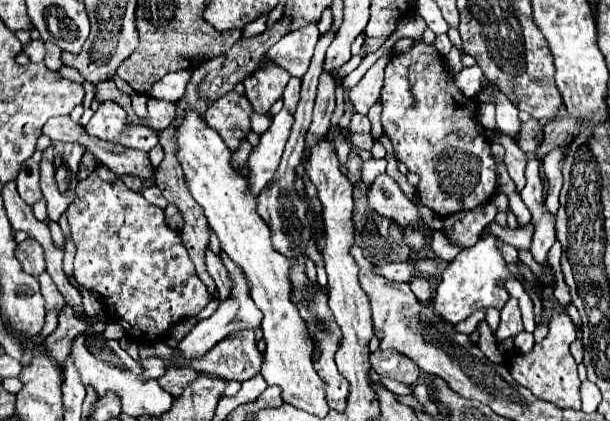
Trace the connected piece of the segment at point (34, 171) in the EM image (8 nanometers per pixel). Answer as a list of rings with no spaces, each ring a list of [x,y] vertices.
[[[33,164],[35,168],[23,168],[17,178],[17,190],[25,204],[35,204],[41,198],[39,188],[39,164]]]

